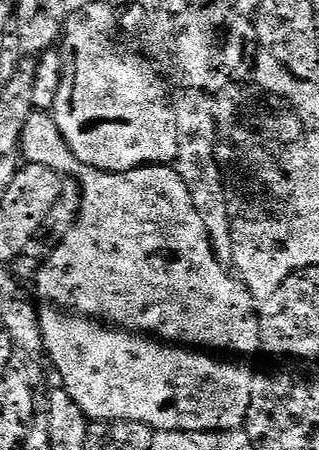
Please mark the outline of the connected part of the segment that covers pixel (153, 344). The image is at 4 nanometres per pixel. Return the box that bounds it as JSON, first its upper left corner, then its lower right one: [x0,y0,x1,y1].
[35,164,259,433]

